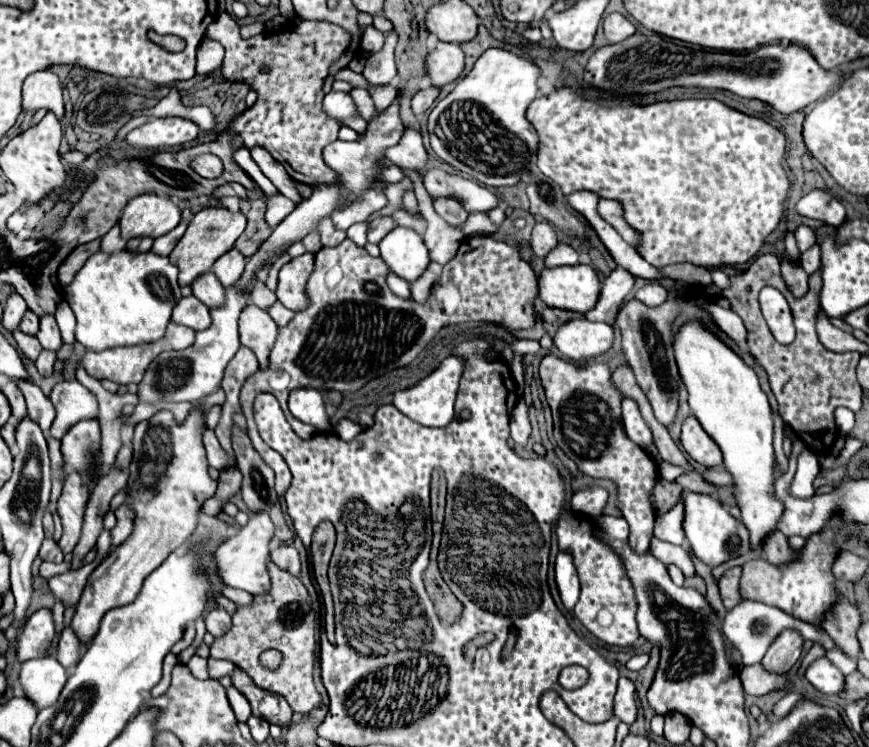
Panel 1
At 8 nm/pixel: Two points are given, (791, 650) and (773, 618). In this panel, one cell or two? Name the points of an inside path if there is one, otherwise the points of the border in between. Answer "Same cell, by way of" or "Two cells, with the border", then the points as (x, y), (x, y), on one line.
Two cells, with the border (761, 663), (769, 646), (783, 632), (787, 630), (798, 632), (798, 635), (801, 635), (804, 641)

